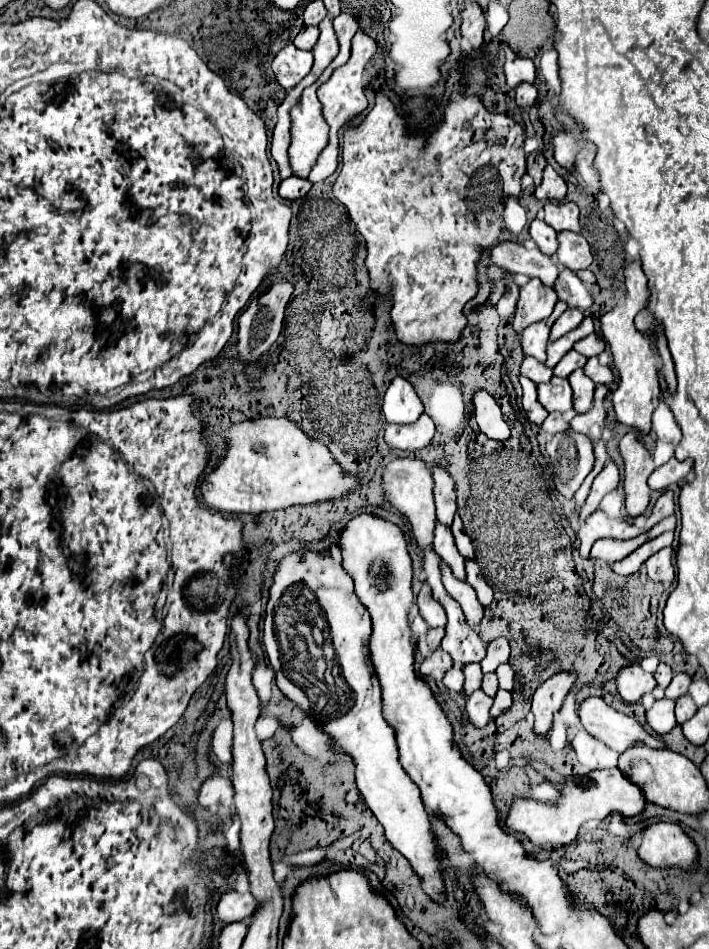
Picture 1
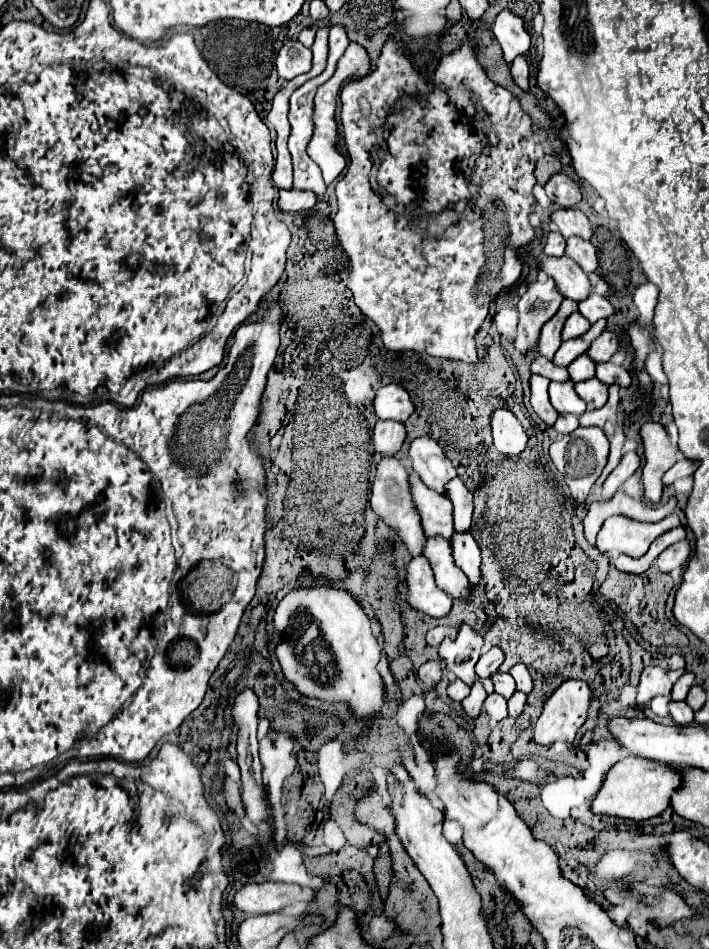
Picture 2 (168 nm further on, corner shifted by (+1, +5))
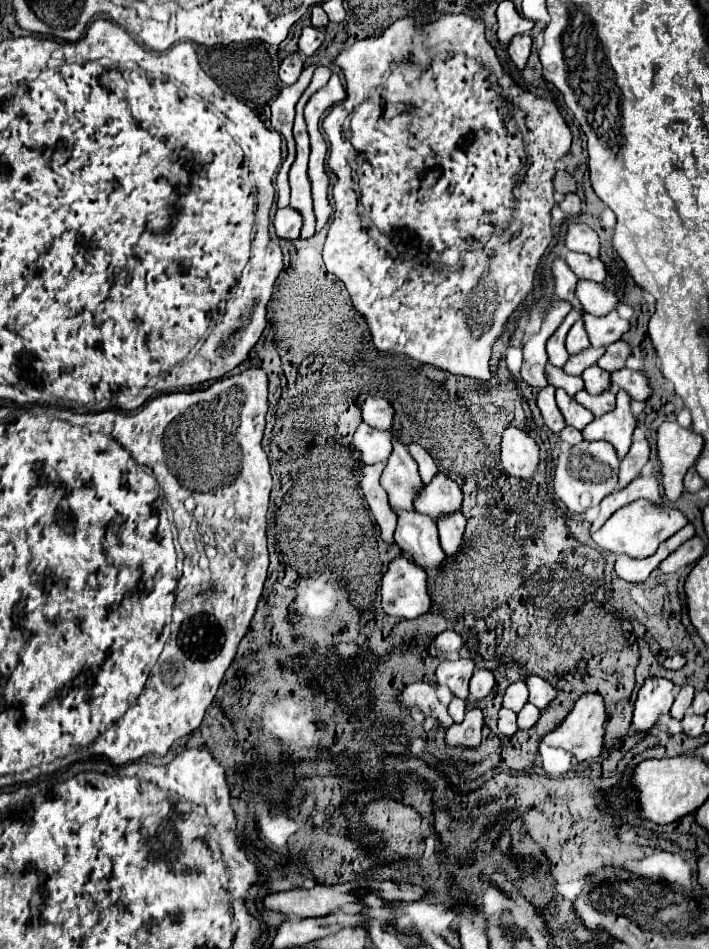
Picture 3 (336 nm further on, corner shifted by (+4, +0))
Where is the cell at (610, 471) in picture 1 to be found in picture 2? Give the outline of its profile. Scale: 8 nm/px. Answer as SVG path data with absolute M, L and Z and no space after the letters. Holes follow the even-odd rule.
M632 451L632 453L624 453L622 459L620 459L620 463L618 463L618 467L606 477L606 481L604 481L604 485L602 485L600 501L610 499L610 497L618 491L618 487L620 487L638 467L640 467L640 457L638 457L634 451Z

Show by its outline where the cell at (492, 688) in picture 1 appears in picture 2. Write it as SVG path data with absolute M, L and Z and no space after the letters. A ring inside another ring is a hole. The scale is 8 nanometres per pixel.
M496 671L490 679L494 683L494 691L500 693L504 699L510 699L510 695L516 691L516 683L514 683L514 679L508 673Z

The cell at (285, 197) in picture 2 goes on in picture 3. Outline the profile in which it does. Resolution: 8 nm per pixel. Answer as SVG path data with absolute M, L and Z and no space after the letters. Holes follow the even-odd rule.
M279 208L275 214L275 232L279 238L283 240L297 240L299 238L299 230L301 230L301 214L293 208Z

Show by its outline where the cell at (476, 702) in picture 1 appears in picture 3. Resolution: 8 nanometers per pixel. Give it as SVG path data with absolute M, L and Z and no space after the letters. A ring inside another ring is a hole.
M501 708L501 712L499 712L499 730L505 736L513 736L519 730L519 726L517 726L517 714L511 712L511 710L507 710L507 708Z

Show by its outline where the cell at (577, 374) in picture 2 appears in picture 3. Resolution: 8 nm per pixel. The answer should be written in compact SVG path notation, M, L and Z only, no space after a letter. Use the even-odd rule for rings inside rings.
M591 366L581 376L585 380L585 390L589 394L601 394L601 392L607 392L611 388L611 382L609 382L611 374L605 372L605 370L601 370L599 366Z

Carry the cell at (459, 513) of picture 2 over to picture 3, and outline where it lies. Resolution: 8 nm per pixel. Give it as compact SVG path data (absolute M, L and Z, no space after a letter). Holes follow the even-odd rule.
M435 474L433 480L429 484L423 484L421 490L417 492L413 506L415 510L419 510L421 514L429 514L431 518L437 520L439 514L443 512L453 512L461 508L461 488L447 478L445 474Z

